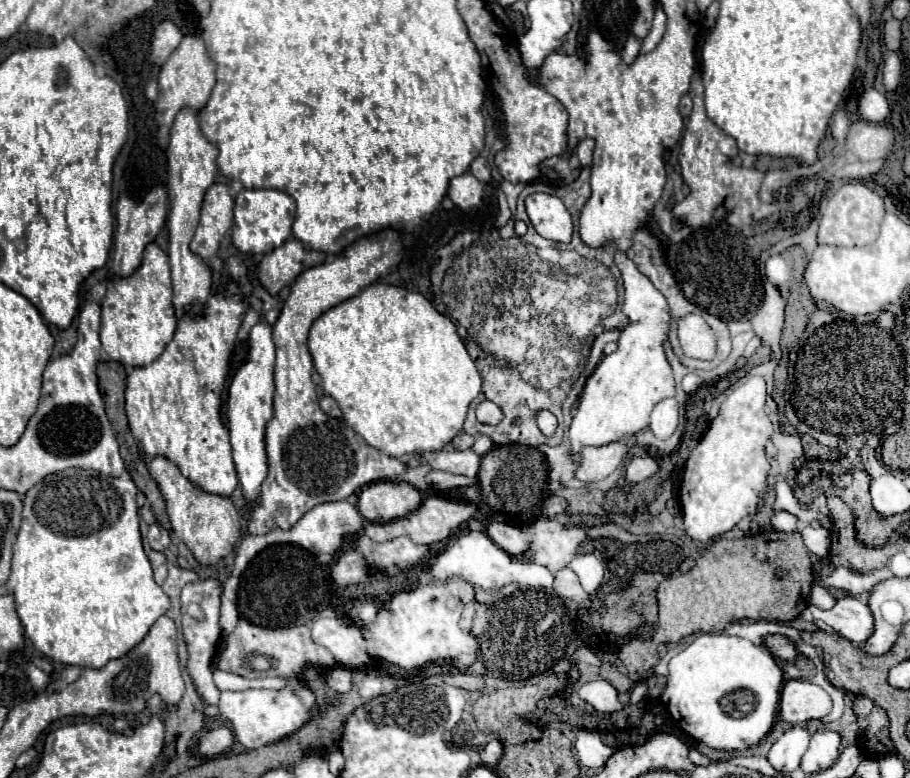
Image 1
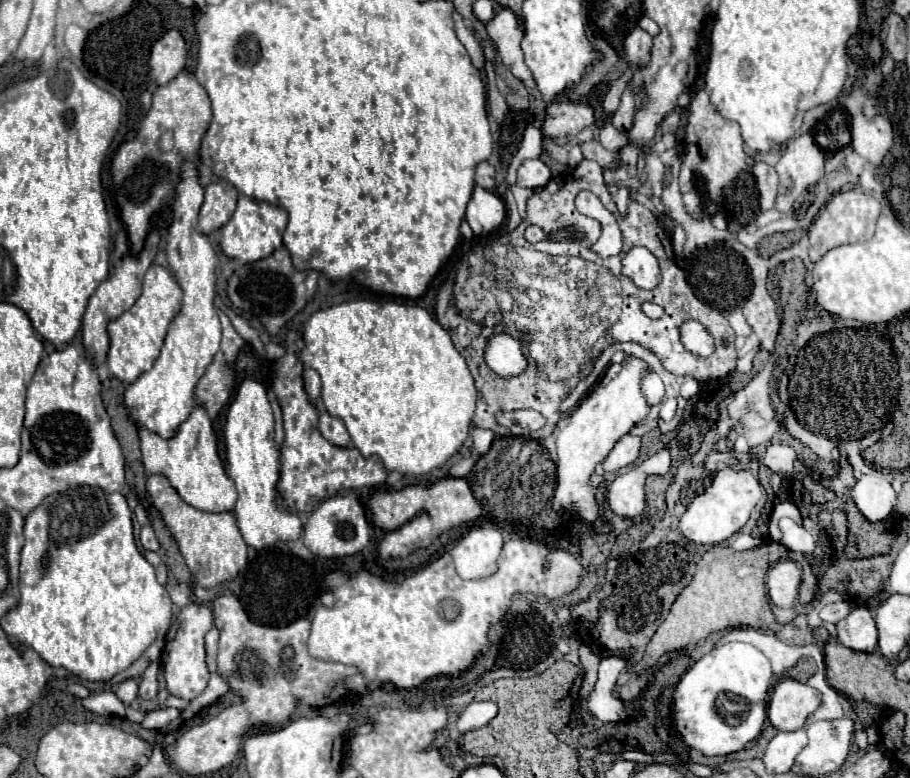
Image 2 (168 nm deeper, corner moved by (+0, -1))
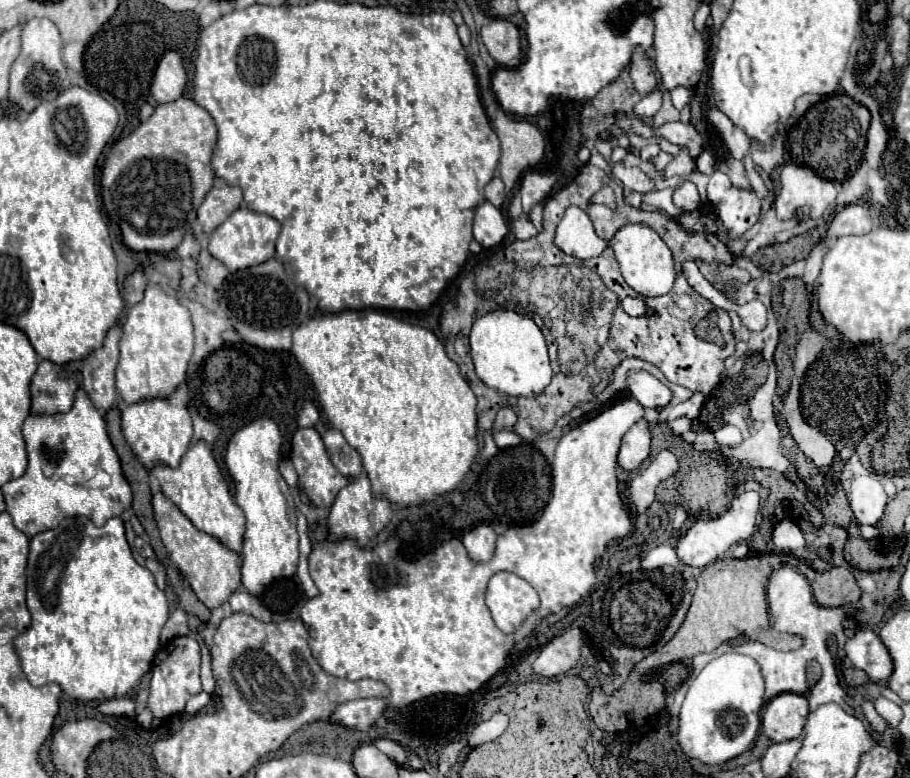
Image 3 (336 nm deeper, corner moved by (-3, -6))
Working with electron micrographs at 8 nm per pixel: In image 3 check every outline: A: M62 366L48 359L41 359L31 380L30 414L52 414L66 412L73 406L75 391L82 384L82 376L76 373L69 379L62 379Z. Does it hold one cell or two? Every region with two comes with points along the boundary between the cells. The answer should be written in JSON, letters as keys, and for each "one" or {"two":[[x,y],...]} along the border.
{"A":"one"}

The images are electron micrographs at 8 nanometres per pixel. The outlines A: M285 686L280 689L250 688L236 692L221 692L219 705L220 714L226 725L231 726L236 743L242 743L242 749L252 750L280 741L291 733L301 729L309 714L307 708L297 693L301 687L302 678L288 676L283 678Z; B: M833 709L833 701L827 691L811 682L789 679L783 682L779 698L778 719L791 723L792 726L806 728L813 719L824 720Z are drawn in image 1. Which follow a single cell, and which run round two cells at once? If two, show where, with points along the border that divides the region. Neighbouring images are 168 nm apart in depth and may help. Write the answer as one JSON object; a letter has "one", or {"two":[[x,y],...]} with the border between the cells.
{"A":"one","B":"one"}

